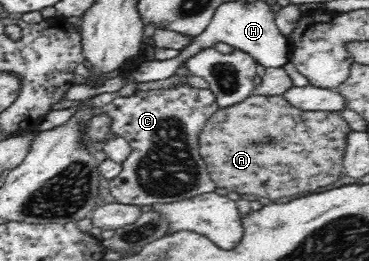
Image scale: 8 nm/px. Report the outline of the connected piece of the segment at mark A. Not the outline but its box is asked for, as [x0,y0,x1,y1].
[199,94,351,199]

